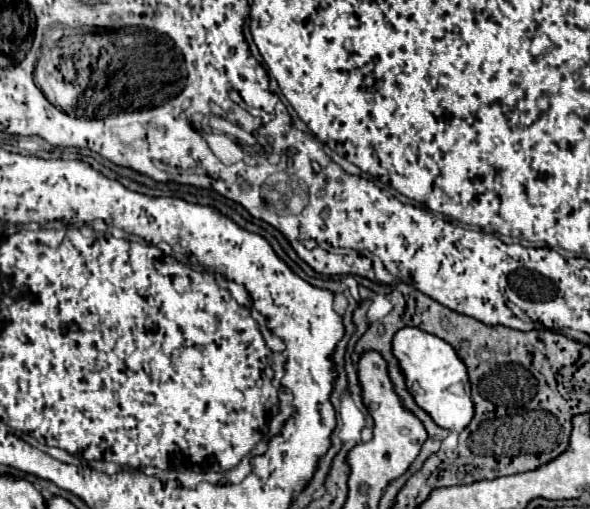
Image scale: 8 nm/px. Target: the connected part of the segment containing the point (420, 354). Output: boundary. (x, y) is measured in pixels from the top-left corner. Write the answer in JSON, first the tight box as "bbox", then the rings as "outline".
{"bbox":[391,327,473,433],"outline":[[[405,327],[395,333],[391,349],[395,359],[399,361],[405,385],[412,393],[415,403],[429,413],[435,425],[457,433],[463,431],[463,427],[467,427],[473,419],[473,401],[469,397],[471,387],[467,381],[467,369],[453,347],[427,331]]]}

